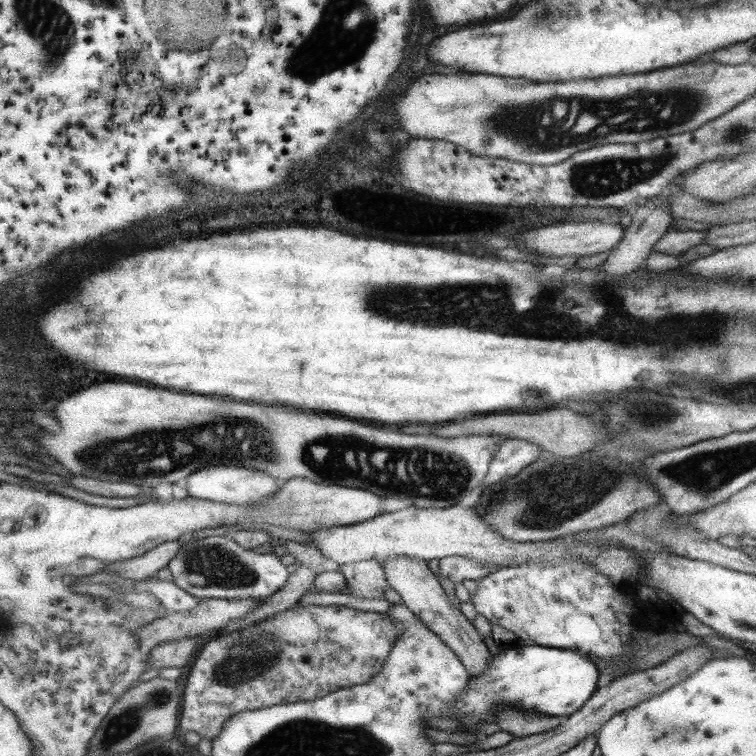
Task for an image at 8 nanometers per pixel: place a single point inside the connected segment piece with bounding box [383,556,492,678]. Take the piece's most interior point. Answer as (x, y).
(422, 592)

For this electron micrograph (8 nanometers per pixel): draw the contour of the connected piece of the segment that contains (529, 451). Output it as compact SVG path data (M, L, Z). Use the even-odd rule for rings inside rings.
M506 437L490 461L488 474L481 483L482 492L494 483L517 476L525 466L538 460L540 450L536 444Z

